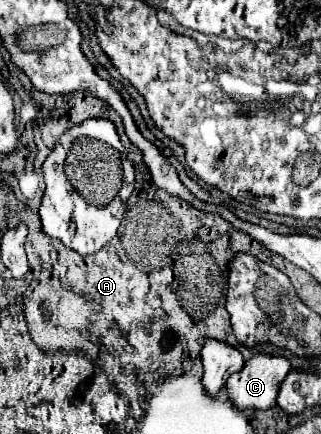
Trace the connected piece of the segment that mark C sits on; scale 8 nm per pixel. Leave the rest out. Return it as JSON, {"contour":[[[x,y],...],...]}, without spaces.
{"contour":[[[253,356],[241,372],[227,380],[227,398],[235,402],[239,410],[267,410],[275,406],[279,386],[289,370],[291,364],[281,356]]]}

